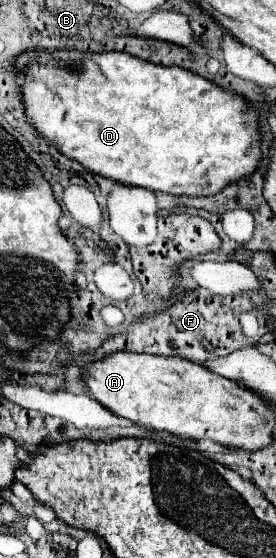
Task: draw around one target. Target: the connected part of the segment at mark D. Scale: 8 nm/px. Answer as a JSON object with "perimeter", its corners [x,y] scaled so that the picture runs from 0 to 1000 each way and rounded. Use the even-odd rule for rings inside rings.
{"perimeter":[[[109,90],[80,93],[58,108],[58,125],[87,136],[72,168],[87,186],[87,208],[94,219],[181,258],[203,262],[239,283],[261,283],[290,290],[312,305],[362,312],[377,319],[420,323],[435,330],[464,333],[507,333],[558,344],[609,344],[630,351],[761,351],[790,344],[790,337],[812,337],[833,330],[833,323],[862,323],[862,315],[891,315],[891,308],[920,308],[920,301],[942,290],[942,237],[935,237],[935,201],[862,168],[819,165],[797,154],[739,143],[717,133],[696,133],[688,125],[645,122],[645,118],[580,118],[529,108],[507,108],[493,100],[471,100],[457,93],[290,93],[290,90]]]}

